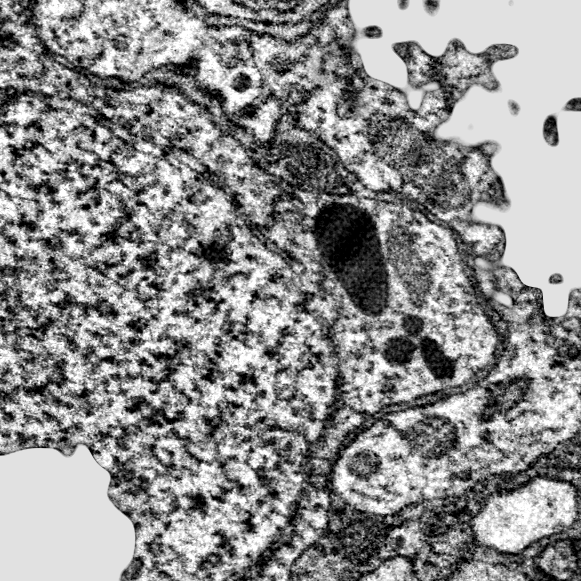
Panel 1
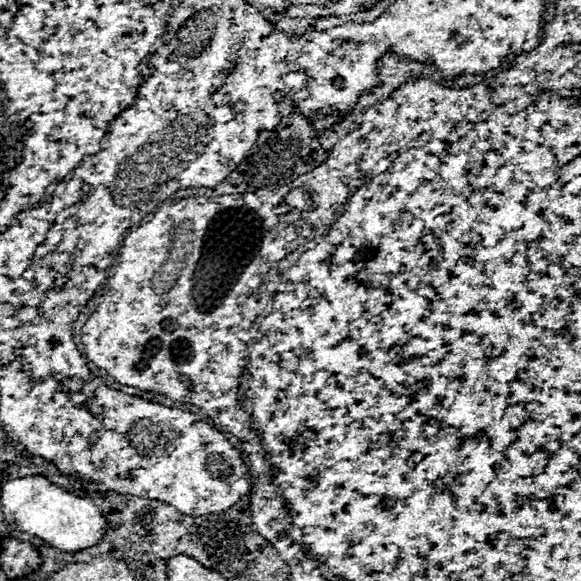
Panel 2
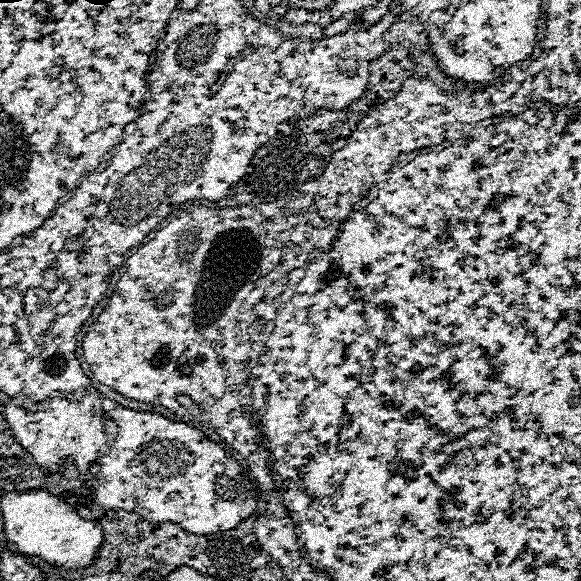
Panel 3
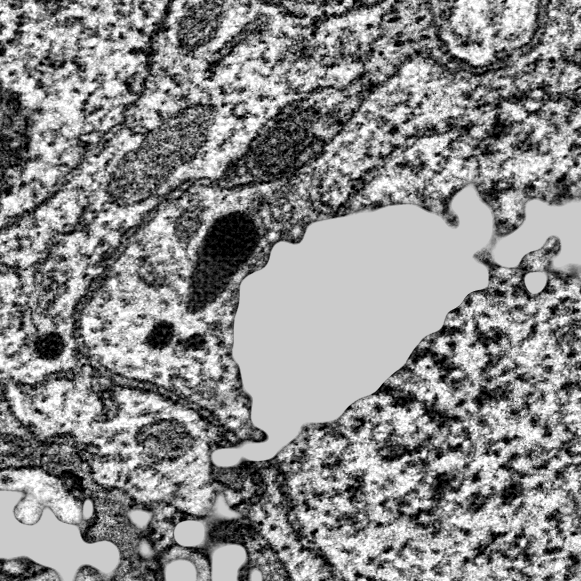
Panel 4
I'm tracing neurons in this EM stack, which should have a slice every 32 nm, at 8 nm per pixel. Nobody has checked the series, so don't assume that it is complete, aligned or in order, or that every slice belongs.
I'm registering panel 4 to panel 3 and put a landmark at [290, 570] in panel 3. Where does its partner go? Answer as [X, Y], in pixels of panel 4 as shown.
[284, 553]

